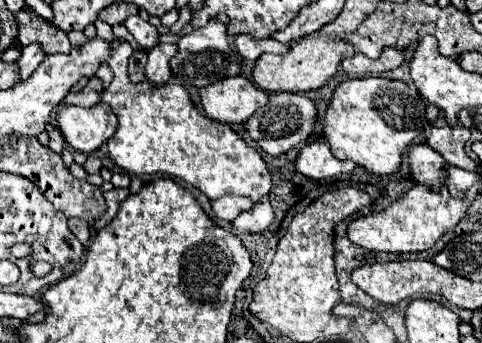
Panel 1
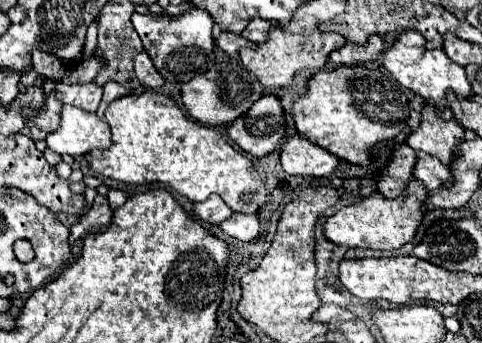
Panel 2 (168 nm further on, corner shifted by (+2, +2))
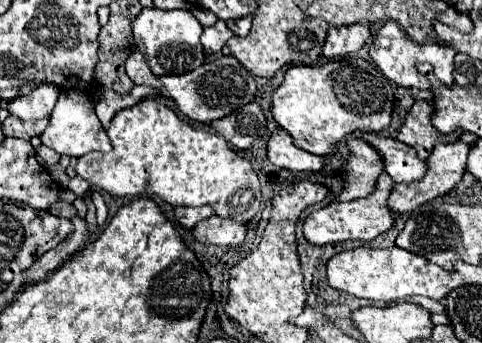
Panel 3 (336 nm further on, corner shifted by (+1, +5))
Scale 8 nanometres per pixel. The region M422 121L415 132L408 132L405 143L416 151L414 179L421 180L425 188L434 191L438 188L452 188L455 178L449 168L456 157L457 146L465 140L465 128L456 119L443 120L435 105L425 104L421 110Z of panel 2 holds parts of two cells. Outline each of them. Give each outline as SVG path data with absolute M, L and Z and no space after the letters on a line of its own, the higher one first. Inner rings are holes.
M431 103L425 104L421 113L420 127L415 132L408 132L405 143L414 151L427 152L450 167L454 163L457 146L465 141L465 128L456 119L443 120Z
M416 151L416 158L414 179L421 180L425 188L431 191L441 187L452 188L455 178L449 166L423 151Z

